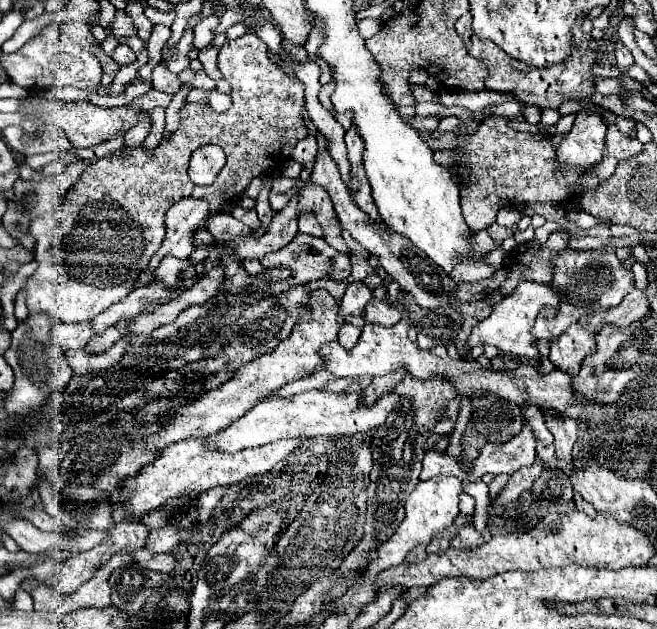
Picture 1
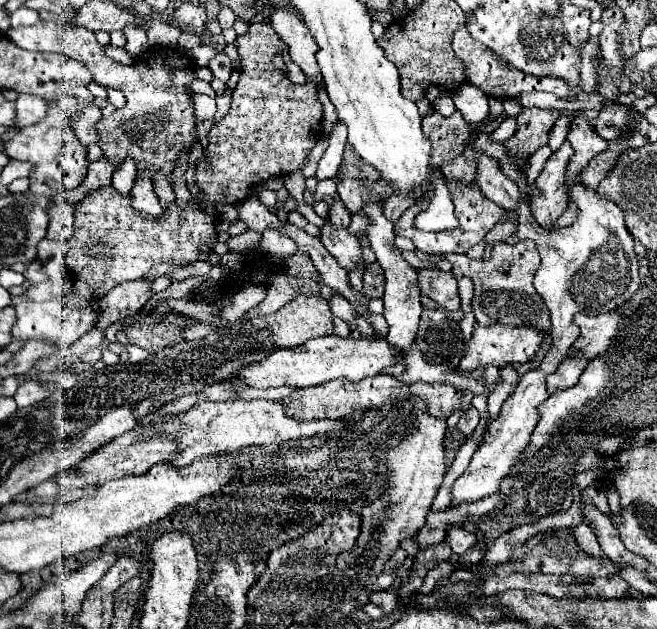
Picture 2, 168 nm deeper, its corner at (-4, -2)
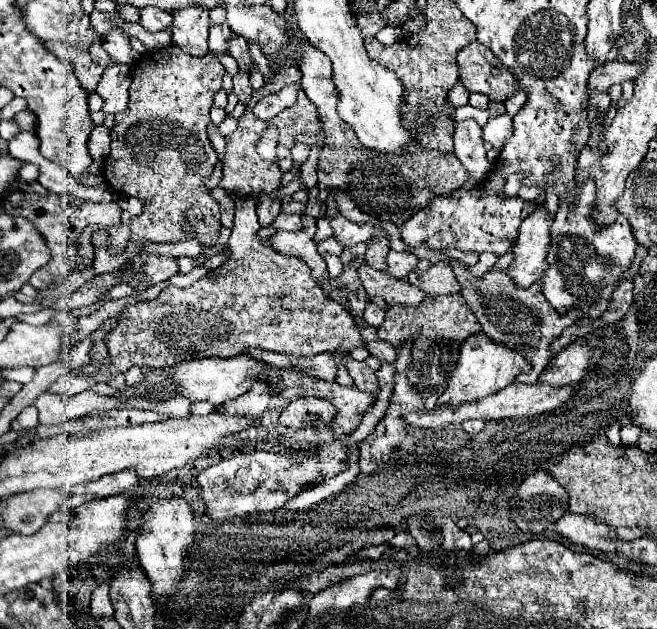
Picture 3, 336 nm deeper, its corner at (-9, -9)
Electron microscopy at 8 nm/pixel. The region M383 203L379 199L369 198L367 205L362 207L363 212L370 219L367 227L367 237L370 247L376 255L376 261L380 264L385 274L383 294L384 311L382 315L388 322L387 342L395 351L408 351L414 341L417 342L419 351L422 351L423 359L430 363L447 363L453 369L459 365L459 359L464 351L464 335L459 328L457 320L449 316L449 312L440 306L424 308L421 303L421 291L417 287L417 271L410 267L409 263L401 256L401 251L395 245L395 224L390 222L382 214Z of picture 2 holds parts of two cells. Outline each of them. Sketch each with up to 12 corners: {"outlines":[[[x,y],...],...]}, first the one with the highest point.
{"outlines":[[[369,198],[367,237],[385,274],[387,342],[408,351],[424,307],[395,224]],[[424,308],[416,342],[426,362],[456,369],[459,323],[445,308]]]}

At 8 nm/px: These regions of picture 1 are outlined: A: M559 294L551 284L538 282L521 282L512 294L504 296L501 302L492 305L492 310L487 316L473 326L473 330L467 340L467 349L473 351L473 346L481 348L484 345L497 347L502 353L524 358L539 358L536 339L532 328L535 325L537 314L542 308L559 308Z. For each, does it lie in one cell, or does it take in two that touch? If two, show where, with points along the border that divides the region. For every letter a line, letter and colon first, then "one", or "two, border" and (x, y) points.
A: one

